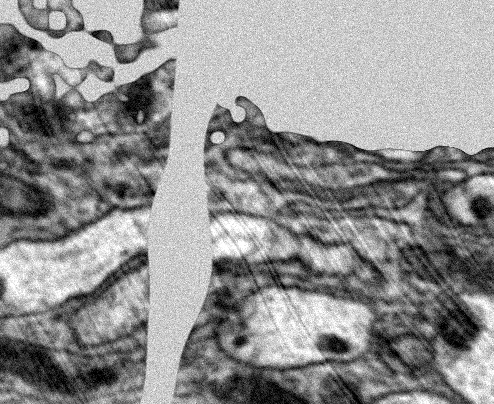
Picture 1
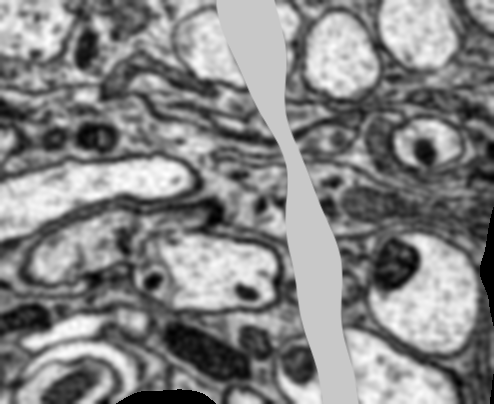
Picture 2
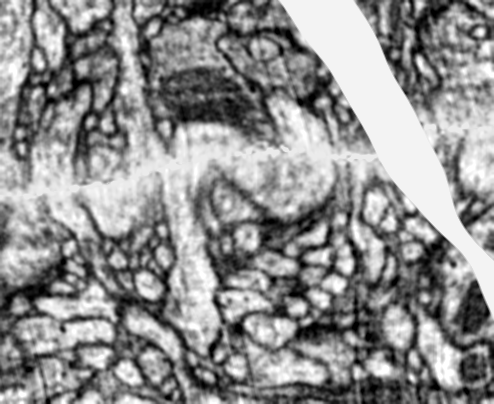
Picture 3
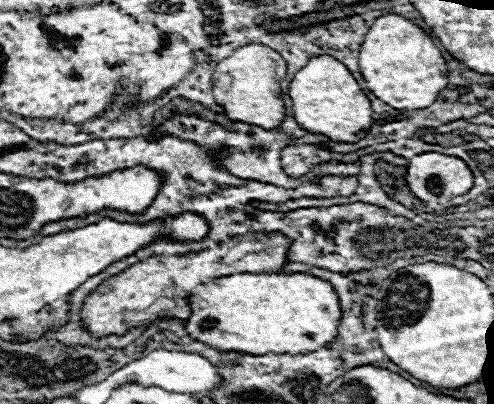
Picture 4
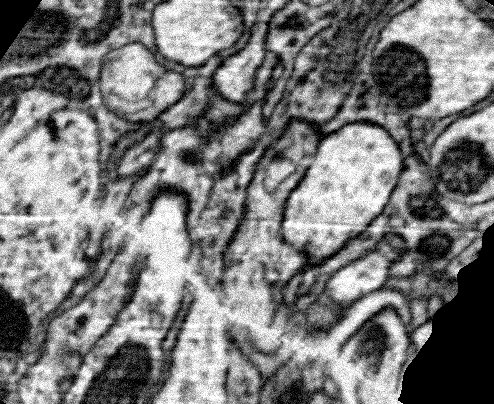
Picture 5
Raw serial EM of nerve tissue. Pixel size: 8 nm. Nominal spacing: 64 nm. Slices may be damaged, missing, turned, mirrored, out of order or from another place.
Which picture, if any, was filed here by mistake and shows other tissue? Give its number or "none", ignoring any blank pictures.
3

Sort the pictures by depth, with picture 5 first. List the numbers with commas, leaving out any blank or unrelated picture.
5, 4, 2, 1

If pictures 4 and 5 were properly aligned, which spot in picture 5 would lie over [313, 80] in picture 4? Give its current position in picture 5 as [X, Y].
[169, 31]

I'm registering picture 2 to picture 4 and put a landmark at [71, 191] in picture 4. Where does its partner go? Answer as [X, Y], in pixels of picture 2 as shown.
[33, 133]

